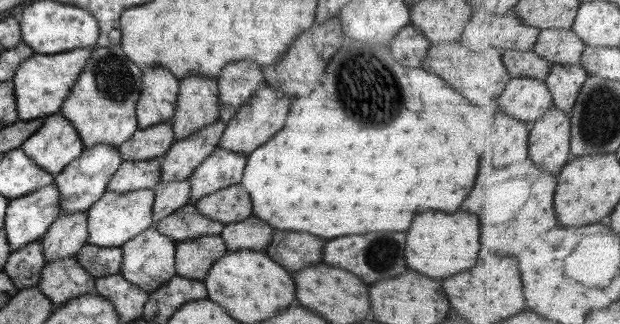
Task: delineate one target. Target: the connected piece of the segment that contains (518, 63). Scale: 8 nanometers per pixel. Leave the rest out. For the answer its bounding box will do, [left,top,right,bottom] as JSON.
[501,49,552,81]

